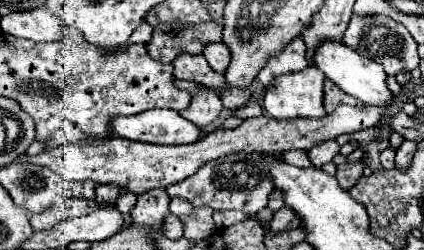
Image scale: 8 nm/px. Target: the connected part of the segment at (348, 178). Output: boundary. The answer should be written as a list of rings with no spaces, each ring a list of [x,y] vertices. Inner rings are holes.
[[[343,163],[337,165],[335,177],[343,189],[351,189],[361,175],[363,175],[363,163]]]

